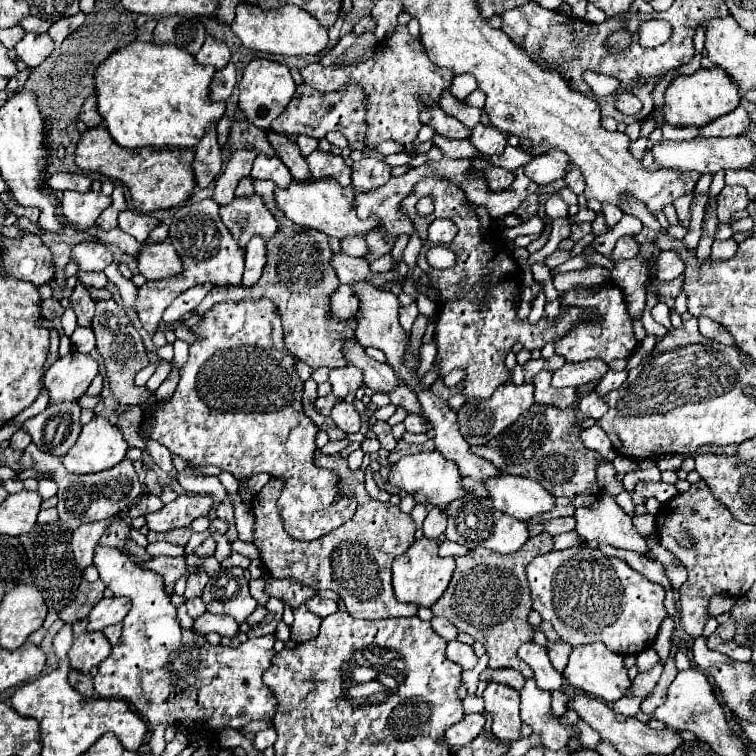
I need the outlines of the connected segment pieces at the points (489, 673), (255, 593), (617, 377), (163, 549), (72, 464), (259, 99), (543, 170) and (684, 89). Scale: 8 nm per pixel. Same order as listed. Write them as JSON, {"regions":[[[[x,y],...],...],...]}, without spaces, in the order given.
{"regions":[[[[484,669],[482,671],[482,675],[480,675],[480,679],[482,681],[496,681],[496,683],[504,683],[504,685],[508,685],[508,687],[512,687],[512,689],[516,689],[516,691],[520,691],[520,687],[524,685],[524,675],[520,673],[520,671],[516,671],[516,669]]],[[[258,579],[258,581],[250,581],[250,595],[260,603],[264,605],[268,601],[268,595],[264,593],[264,581]]],[[[608,371],[608,373],[600,379],[600,383],[598,383],[598,387],[596,387],[598,397],[606,397],[610,391],[618,389],[618,387],[626,381],[626,377],[628,377],[628,371]]],[[[166,541],[150,543],[150,545],[146,547],[146,551],[148,551],[150,555],[184,555],[184,547],[172,545],[172,543],[166,543]]],[[[94,417],[82,427],[78,441],[62,457],[62,463],[70,473],[96,473],[120,463],[126,449],[122,431],[110,425],[106,417]]],[[[252,59],[246,65],[246,69],[244,69],[244,75],[240,79],[238,89],[240,89],[238,107],[246,115],[248,123],[252,123],[254,127],[268,129],[270,123],[290,103],[290,99],[294,95],[294,89],[296,89],[296,83],[294,83],[294,79],[290,75],[290,69],[286,65],[276,63],[276,61],[270,61],[270,59]]],[[[550,151],[548,155],[534,155],[534,159],[524,165],[524,169],[538,187],[544,187],[552,185],[558,179],[564,179],[568,165],[568,155],[562,151]]],[[[720,67],[698,69],[692,75],[676,77],[668,85],[664,121],[672,127],[696,127],[696,129],[700,129],[704,125],[712,123],[714,119],[734,111],[738,107],[738,103],[740,103],[738,87],[724,69],[720,69]]]]}

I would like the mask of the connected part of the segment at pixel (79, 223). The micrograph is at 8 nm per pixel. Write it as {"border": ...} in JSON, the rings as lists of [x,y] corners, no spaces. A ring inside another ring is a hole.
{"border":[[[64,191],[62,193],[62,213],[64,217],[78,229],[78,231],[90,231],[98,219],[98,215],[110,207],[112,199],[106,197],[102,191]]]}

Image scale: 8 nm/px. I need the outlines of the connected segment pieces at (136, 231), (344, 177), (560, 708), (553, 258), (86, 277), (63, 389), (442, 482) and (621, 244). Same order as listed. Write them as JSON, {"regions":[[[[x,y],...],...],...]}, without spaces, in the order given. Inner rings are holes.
{"regions":[[[[130,209],[122,211],[120,217],[118,217],[118,227],[120,227],[124,233],[132,235],[132,237],[134,237],[136,241],[140,241],[140,243],[144,243],[144,241],[148,239],[148,233],[150,233],[158,223],[160,223],[160,221],[158,221],[156,217],[144,215],[144,213],[138,213],[138,211],[130,211]]],[[[316,149],[306,157],[306,161],[308,161],[308,167],[310,167],[310,175],[314,179],[330,175],[330,177],[338,179],[338,183],[344,185],[344,187],[348,187],[352,183],[352,179],[350,179],[352,171],[340,155],[332,155],[332,153],[324,153],[324,151]]],[[[554,691],[552,693],[552,713],[554,717],[562,715],[566,709],[564,709],[564,703],[566,703],[566,695],[562,691]]],[[[556,249],[550,257],[546,257],[546,259],[544,259],[544,263],[546,263],[550,269],[554,269],[554,267],[558,267],[558,265],[566,263],[570,257],[572,257],[572,251],[562,251],[562,249]]],[[[84,273],[84,275],[78,275],[78,279],[84,285],[94,287],[94,289],[104,289],[108,285],[108,277],[104,273]]],[[[70,351],[66,357],[60,357],[44,377],[44,385],[50,395],[50,403],[78,401],[92,379],[98,375],[98,363],[92,355],[80,351]]],[[[438,451],[402,457],[398,463],[394,463],[390,467],[388,483],[406,491],[408,495],[412,495],[418,503],[432,503],[432,505],[440,505],[440,507],[448,505],[452,499],[466,495],[466,491],[460,485],[460,471],[458,471],[456,463],[442,457],[442,453],[438,453]]],[[[620,237],[608,259],[612,259],[612,261],[634,259],[634,257],[638,257],[638,251],[640,251],[640,243],[636,243],[632,237]]]]}

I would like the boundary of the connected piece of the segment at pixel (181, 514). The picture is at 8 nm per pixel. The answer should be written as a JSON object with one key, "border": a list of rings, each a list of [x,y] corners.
{"border":[[[182,493],[172,503],[164,505],[160,511],[148,513],[146,525],[150,531],[170,531],[170,529],[186,527],[196,517],[208,515],[210,509],[212,509],[212,497],[210,495]]]}

